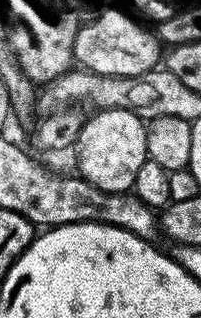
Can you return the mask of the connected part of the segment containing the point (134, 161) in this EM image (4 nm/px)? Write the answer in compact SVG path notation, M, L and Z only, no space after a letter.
M99 109L93 114L95 117L87 116L82 123L82 130L78 136L78 143L76 146L76 152L78 152L78 169L77 172L84 178L89 185L96 187L100 191L105 193L129 193L134 188L136 183L136 175L140 171L140 167L144 167L144 163L147 161L146 155L146 127L147 122L137 117L128 110L112 110L112 109Z

